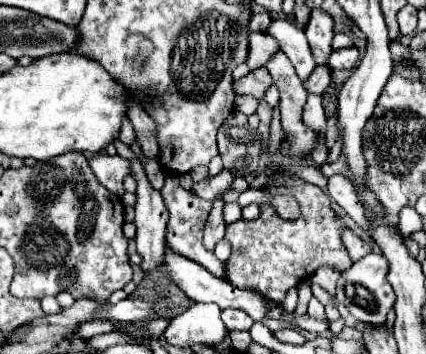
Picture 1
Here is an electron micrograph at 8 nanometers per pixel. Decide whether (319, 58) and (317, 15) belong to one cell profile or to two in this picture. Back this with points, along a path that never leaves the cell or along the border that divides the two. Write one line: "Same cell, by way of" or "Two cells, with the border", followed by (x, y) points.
Same cell, by way of (323, 56), (327, 38)

